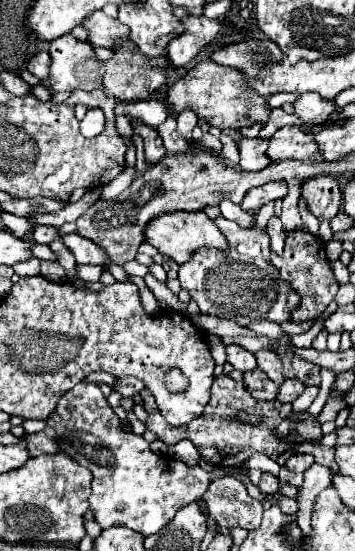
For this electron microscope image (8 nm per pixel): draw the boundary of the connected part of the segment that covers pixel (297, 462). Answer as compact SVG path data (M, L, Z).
M296 453L292 455L288 461L286 461L286 467L290 471L296 471L296 473L304 473L310 465L314 463L314 457L312 455L306 455L306 453Z

